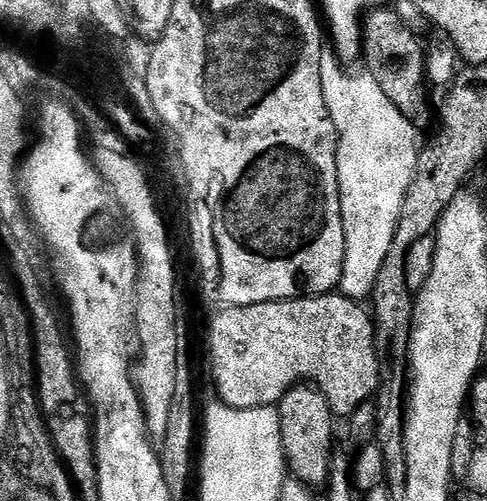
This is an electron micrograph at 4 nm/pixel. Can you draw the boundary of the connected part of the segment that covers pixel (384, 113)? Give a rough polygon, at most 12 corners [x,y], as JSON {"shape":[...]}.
{"shape":[[321,51],[345,237],[359,300],[360,243],[387,245],[417,128],[367,70]]}

